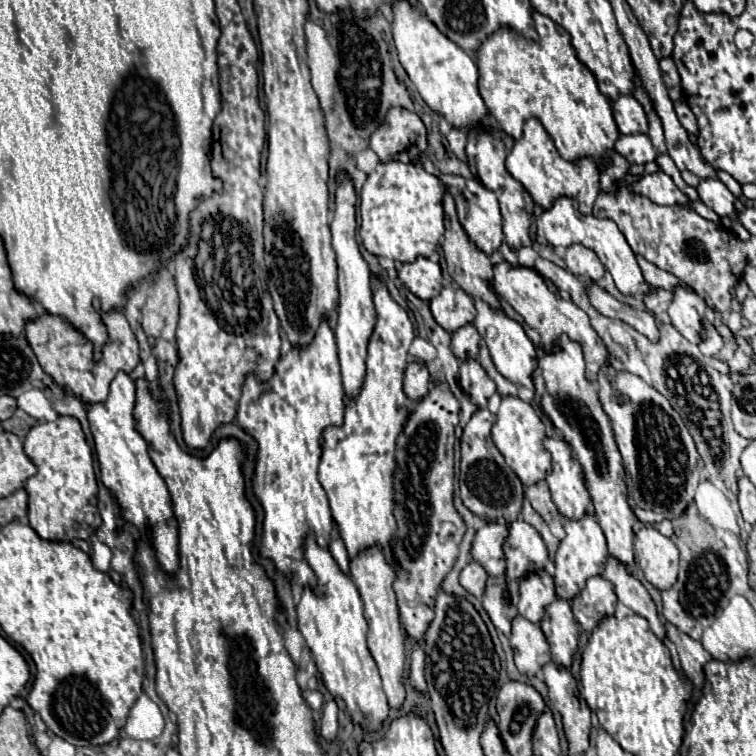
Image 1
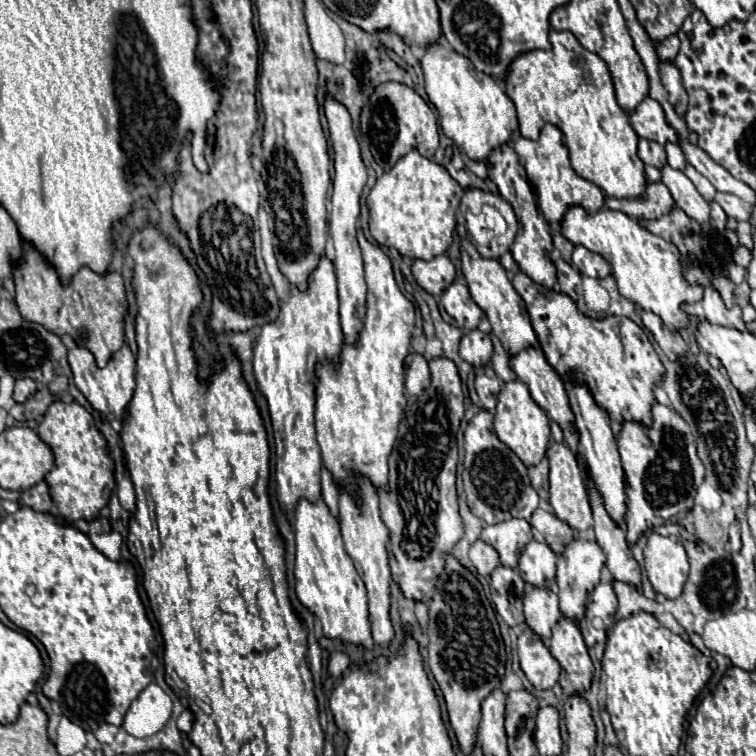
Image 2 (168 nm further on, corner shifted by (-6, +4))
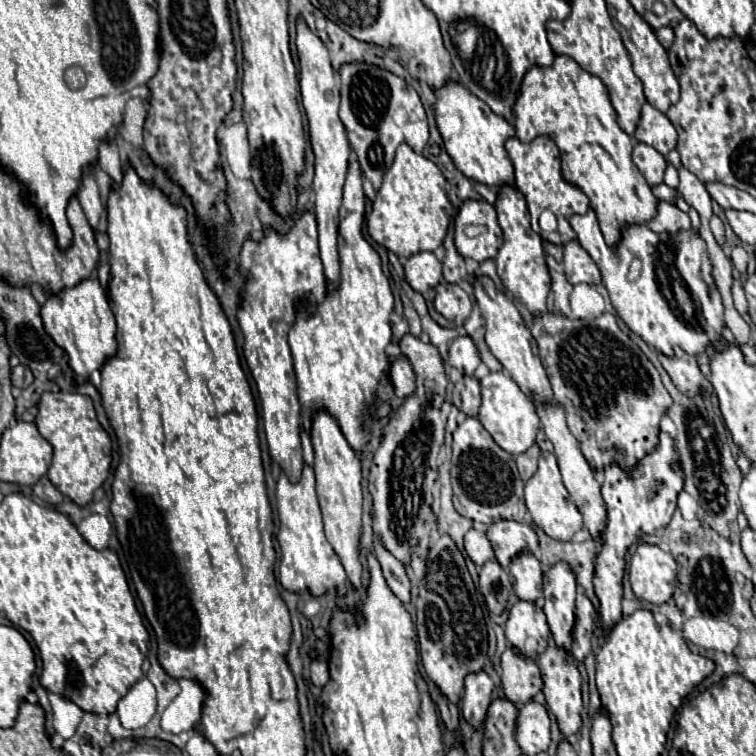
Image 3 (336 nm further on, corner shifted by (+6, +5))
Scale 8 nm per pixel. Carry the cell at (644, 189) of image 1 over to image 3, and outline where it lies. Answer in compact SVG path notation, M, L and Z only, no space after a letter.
M658 203L658 215L648 223L652 231L657 233L667 232L675 234L680 230L688 230L691 227L691 221L686 213L682 213L675 205Z

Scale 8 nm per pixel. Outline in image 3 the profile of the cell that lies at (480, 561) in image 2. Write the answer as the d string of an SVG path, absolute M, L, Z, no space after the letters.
M470 529L464 537L464 547L466 547L466 553L472 557L472 561L476 563L476 567L482 567L488 559L494 559L492 543L488 541L484 531Z

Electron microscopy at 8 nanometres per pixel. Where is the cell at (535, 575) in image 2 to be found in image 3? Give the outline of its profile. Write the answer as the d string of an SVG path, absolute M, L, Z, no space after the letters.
M532 553L518 555L510 565L514 577L514 593L524 601L538 601L542 597L542 571L540 563Z

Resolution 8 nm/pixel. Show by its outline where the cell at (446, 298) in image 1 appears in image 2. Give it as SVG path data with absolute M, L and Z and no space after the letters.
M454 282L454 284L442 294L442 304L444 304L446 312L456 320L456 326L458 326L462 332L470 332L472 328L476 328L478 322L474 322L474 318L478 318L480 314L484 316L482 308L472 300L472 296L470 296L466 284Z

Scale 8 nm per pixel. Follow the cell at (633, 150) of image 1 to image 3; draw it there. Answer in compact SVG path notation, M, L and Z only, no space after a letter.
M636 143L632 159L650 185L662 183L664 169L666 169L666 157L664 155L660 155L654 147L648 147L644 143Z

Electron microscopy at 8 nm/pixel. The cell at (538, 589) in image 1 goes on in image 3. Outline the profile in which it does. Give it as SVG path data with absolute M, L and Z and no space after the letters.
M518 601L510 609L504 633L512 647L530 659L536 659L550 645L552 637L544 611L528 601Z

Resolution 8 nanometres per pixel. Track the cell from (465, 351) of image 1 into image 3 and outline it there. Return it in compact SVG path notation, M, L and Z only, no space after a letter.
M468 335L464 337L456 337L450 345L448 351L448 361L452 367L456 367L462 375L474 375L476 367L480 365L480 355L476 351L476 345L472 343L472 339Z

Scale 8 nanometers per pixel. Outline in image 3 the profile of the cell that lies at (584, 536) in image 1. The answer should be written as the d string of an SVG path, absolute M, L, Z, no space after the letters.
M556 563L544 573L544 615L548 617L548 625L554 637L556 647L568 651L572 643L572 627L574 627L574 599L576 599L576 575L570 571L566 563Z

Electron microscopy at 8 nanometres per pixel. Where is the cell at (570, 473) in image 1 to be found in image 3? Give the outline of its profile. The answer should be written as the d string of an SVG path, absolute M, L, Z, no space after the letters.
M548 451L540 453L538 471L524 485L524 499L526 499L526 509L532 515L532 521L538 527L542 527L542 531L546 535L550 535L552 539L570 541L572 535L582 529L582 515L576 509L576 505L572 503L572 499L570 499L570 495L562 483L554 453L548 453Z

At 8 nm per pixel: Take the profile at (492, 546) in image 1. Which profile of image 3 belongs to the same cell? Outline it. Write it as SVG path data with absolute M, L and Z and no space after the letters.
M496 521L488 529L488 539L494 547L496 561L508 569L510 561L520 555L522 551L536 553L538 551L538 537L530 525L518 521Z

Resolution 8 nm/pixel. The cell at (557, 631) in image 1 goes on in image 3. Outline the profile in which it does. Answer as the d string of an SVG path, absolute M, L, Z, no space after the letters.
M550 645L538 659L536 659L540 671L542 671L542 679L544 679L544 697L546 697L546 703L550 707L550 711L554 713L556 721L558 721L558 727L562 731L562 735L566 737L568 743L576 743L578 737L580 737L580 727L582 727L582 719L580 719L580 713L582 713L582 697L580 697L580 673L576 669L576 663L570 659L570 655L556 647L556 645Z

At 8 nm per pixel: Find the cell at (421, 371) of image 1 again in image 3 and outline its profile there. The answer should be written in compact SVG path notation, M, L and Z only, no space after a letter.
M398 355L390 363L390 379L398 397L408 397L414 393L414 371L410 361L404 355Z

